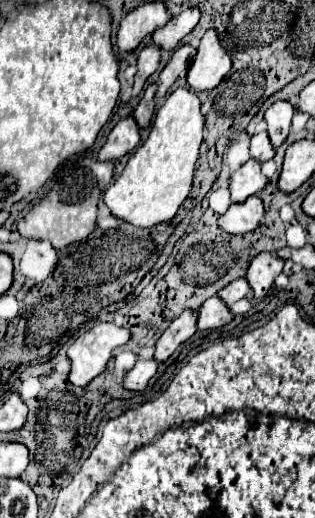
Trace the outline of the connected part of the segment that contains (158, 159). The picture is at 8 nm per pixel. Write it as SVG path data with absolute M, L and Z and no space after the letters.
M176 88L156 112L148 140L132 152L122 176L104 190L104 202L110 212L134 226L156 226L174 218L192 186L194 164L204 142L204 124L206 118L200 112L196 92Z

